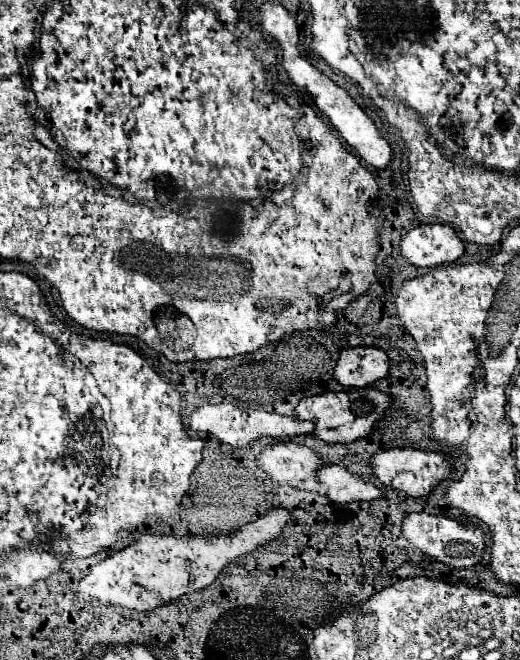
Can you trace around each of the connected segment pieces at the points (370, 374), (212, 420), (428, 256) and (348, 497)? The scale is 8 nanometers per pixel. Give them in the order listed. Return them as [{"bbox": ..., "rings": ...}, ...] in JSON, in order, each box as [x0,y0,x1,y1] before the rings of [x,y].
[{"bbox":[335,346,391,388],"rings":[[[359,346],[341,350],[335,378],[347,388],[363,388],[385,378],[389,374],[391,360],[377,346]]]},{"bbox":[189,404,315,448],"rings":[[[205,404],[201,408],[197,408],[191,414],[189,426],[193,432],[201,432],[201,434],[213,434],[217,436],[221,442],[237,446],[237,448],[245,448],[251,442],[257,442],[261,438],[273,438],[273,440],[291,440],[295,436],[311,436],[315,430],[313,422],[305,422],[299,418],[291,418],[291,416],[279,416],[279,414],[271,414],[265,410],[241,410],[235,404]]]},{"bbox":[401,224,463,268],"rings":[[[421,224],[401,240],[405,260],[421,268],[451,264],[461,258],[463,252],[463,240],[447,224]]]},{"bbox":[317,466,383,502],"rings":[[[325,466],[317,478],[329,486],[327,496],[331,502],[355,502],[355,500],[377,500],[383,498],[383,492],[361,476],[349,472],[341,466]]]}]

